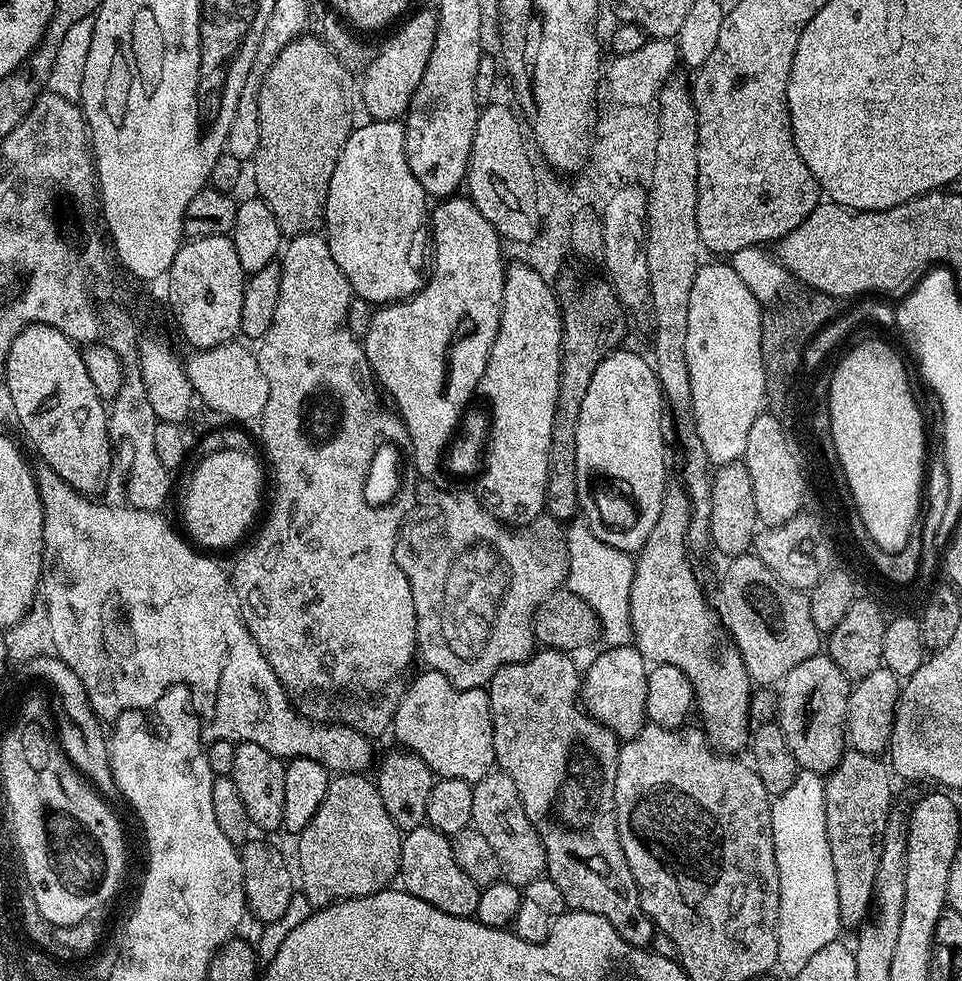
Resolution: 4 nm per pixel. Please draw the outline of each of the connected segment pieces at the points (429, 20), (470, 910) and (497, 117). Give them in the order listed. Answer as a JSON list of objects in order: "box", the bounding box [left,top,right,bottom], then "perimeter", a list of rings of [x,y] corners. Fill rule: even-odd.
[{"box":[360,7,436,120],"perimeter":[[[431,7],[415,12],[378,48],[370,66],[362,73],[364,81],[360,84],[360,96],[364,99],[364,108],[371,119],[400,120],[408,111],[408,103],[412,100],[414,90],[418,90],[418,82],[422,78],[422,70],[426,70],[426,62],[430,62],[430,50],[434,50],[436,37],[436,13]]]},{"box":[398,826,480,917],"perimeter":[[[421,826],[407,829],[400,842],[400,870],[398,880],[403,891],[414,898],[422,898],[422,902],[430,902],[442,914],[475,917],[478,910],[480,888],[470,878],[466,878],[462,866],[454,862],[452,841],[438,830]]]},{"box":[466,102,538,240],"perimeter":[[[488,102],[481,107],[480,117],[474,130],[472,157],[468,163],[466,177],[467,195],[474,202],[474,206],[482,210],[486,222],[490,222],[490,226],[494,226],[504,240],[510,236],[521,239],[532,236],[533,227],[538,224],[534,219],[535,197],[528,196],[533,194],[532,173],[529,171],[527,157],[530,152],[527,147],[524,148],[525,133],[516,136],[516,126],[519,122],[521,121],[517,113],[509,105]],[[518,194],[520,198],[528,198],[528,200],[518,200]],[[502,204],[504,204],[504,212],[492,212],[492,208],[502,210]],[[506,206],[512,212],[506,212]]]}]

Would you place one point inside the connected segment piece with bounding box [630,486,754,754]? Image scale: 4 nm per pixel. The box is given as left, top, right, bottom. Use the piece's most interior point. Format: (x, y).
(672, 623)

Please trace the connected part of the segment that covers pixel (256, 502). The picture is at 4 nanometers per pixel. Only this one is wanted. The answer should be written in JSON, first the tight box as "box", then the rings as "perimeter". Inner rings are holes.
{"box":[184,450,266,549],"perimeter":[[[238,450],[209,452],[193,470],[184,492],[184,524],[188,527],[187,535],[201,549],[228,548],[247,534],[252,523],[257,523],[256,511],[260,508],[264,484],[266,492],[266,472],[254,457],[252,452]]]}

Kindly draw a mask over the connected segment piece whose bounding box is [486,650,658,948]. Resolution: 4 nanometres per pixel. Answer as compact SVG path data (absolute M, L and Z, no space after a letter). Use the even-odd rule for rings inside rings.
M536 650L528 659L517 664L507 664L502 666L494 674L494 678L486 686L488 701L490 702L490 714L492 715L492 733L494 734L494 754L495 763L499 771L510 774L514 778L514 786L518 786L518 798L522 798L522 806L526 810L526 818L538 830L540 841L544 844L544 853L546 854L547 879L562 890L562 898L569 909L578 912L589 912L598 914L622 934L626 942L630 942L635 948L648 948L658 931L651 918L642 910L640 901L640 891L634 882L634 874L626 862L626 854L620 845L620 835L616 829L616 807L614 806L614 778L618 774L618 754L620 753L621 741L606 726L602 726L591 714L584 711L582 697L580 695L580 686L582 683L582 672L572 661L573 657L569 653L559 650Z

